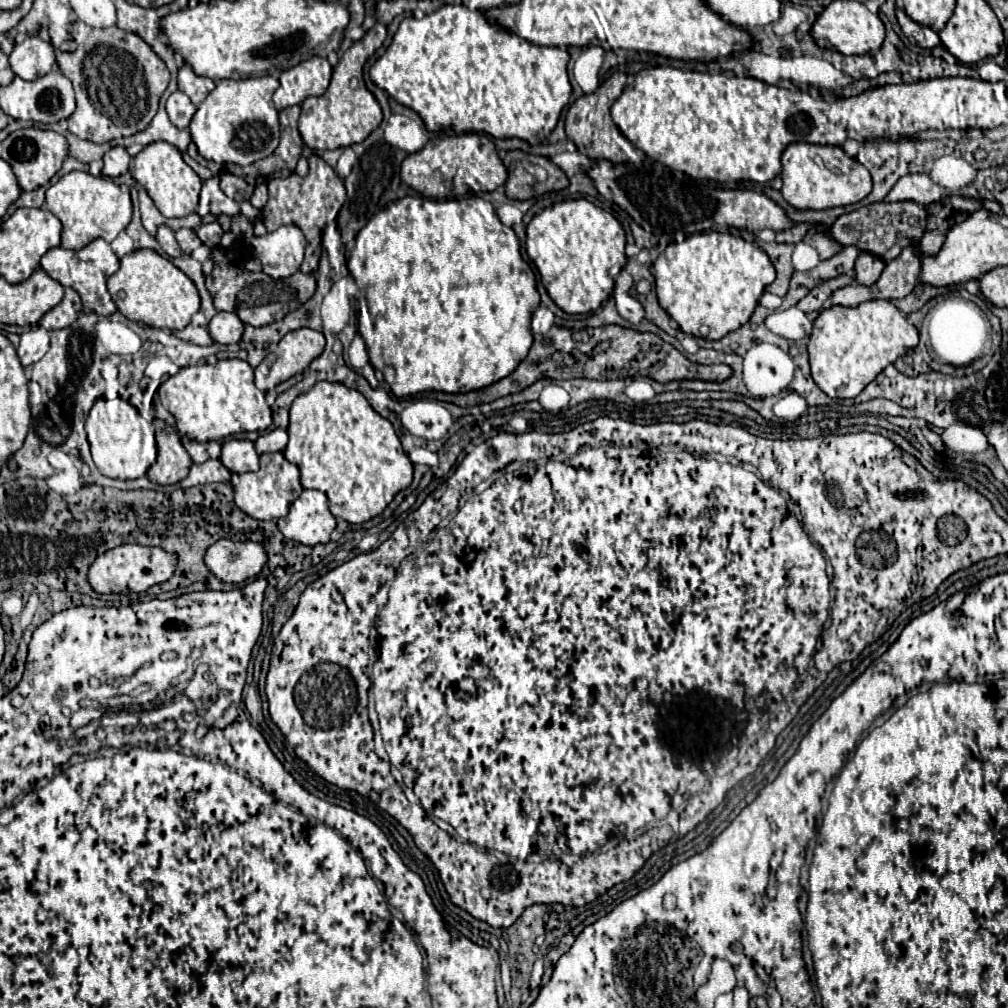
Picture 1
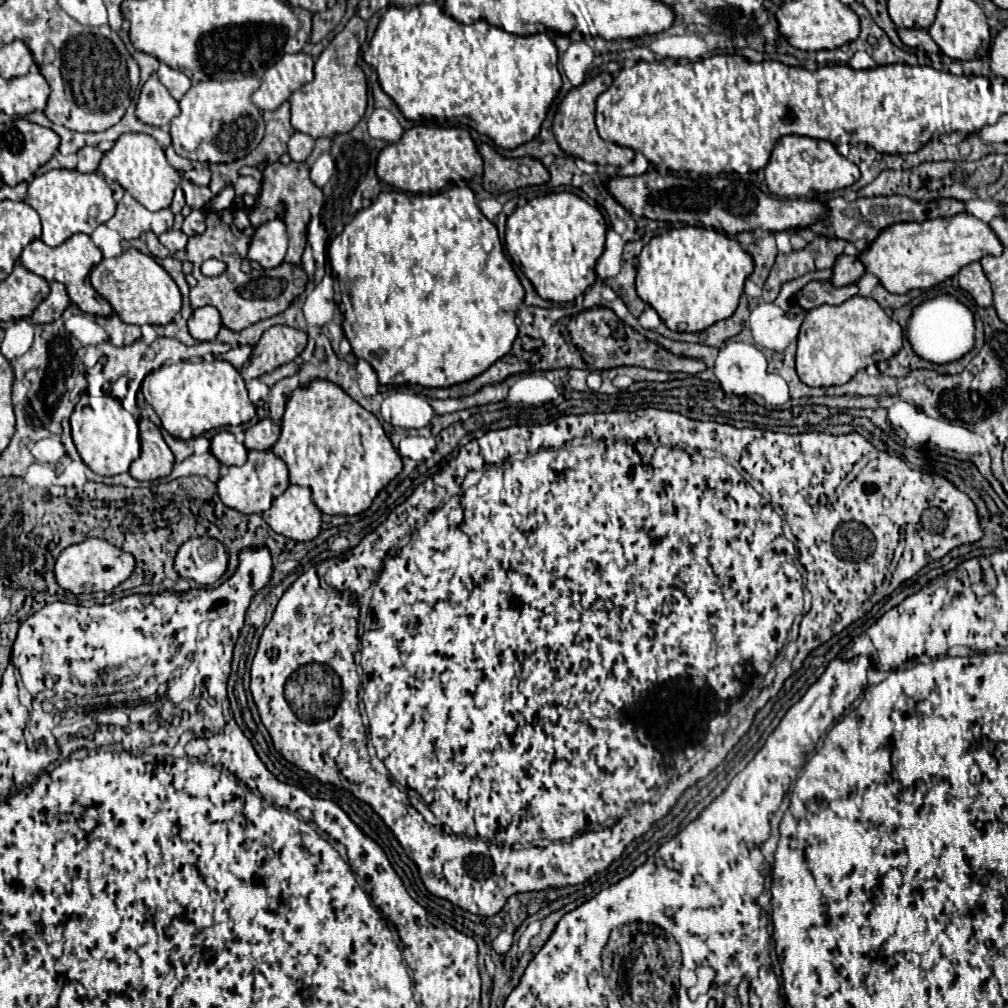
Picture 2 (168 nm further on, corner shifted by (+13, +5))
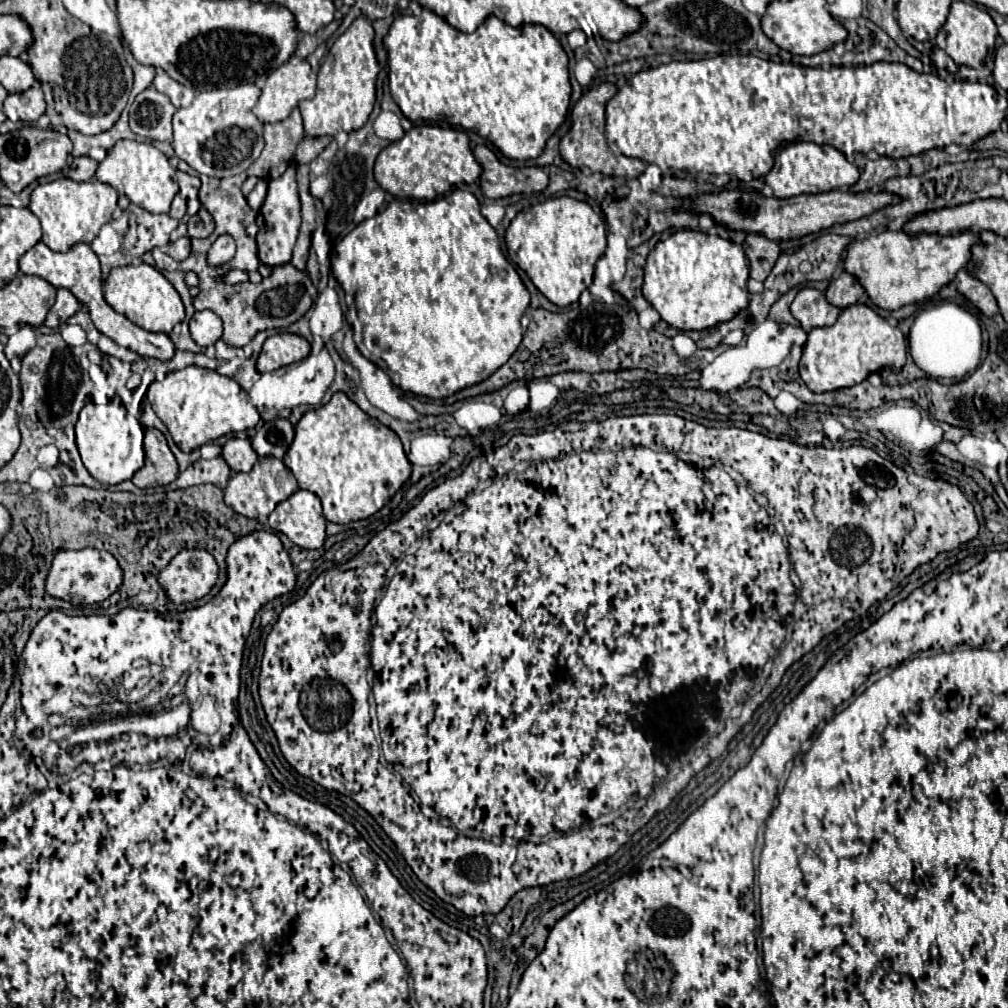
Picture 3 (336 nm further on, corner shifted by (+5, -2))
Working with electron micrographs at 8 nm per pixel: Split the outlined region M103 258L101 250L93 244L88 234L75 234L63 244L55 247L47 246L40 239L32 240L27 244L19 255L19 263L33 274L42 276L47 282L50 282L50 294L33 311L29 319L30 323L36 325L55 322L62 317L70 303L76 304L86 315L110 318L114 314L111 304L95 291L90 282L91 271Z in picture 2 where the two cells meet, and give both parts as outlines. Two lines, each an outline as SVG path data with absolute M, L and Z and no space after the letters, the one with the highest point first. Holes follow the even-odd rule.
M79 233L55 247L47 246L40 239L32 240L23 248L18 261L33 274L45 278L47 282L57 281L64 284L70 303L76 304L81 312L92 317L110 318L114 314L111 304L95 291L90 282L91 271L103 258L101 250L93 244L90 235Z
M50 282L50 294L33 311L29 321L32 325L55 322L62 317L64 310L70 305L67 289L61 282Z

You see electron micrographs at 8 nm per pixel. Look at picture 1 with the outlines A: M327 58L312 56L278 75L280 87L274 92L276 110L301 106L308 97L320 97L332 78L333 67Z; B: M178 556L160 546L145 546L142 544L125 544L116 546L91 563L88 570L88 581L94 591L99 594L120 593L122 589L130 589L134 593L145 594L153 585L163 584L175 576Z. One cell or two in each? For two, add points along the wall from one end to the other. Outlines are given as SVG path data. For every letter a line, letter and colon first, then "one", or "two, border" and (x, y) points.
A: one
B: one

